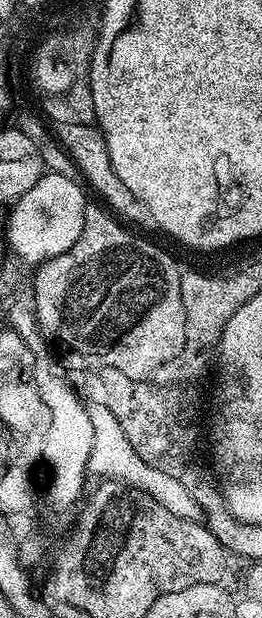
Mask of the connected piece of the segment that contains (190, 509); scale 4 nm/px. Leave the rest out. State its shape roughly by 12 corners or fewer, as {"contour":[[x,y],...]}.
{"contour":[[106,404],[88,405],[88,471],[146,492],[175,518],[200,521],[189,484],[155,470]]}

